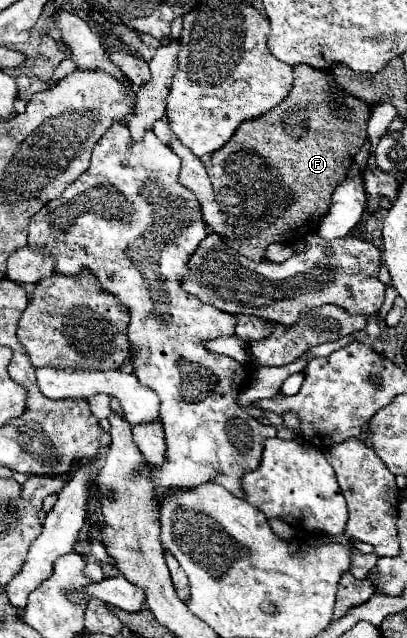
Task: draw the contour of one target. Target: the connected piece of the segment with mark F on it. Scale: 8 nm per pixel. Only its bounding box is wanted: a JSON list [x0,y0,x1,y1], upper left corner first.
[207,64,369,260]

